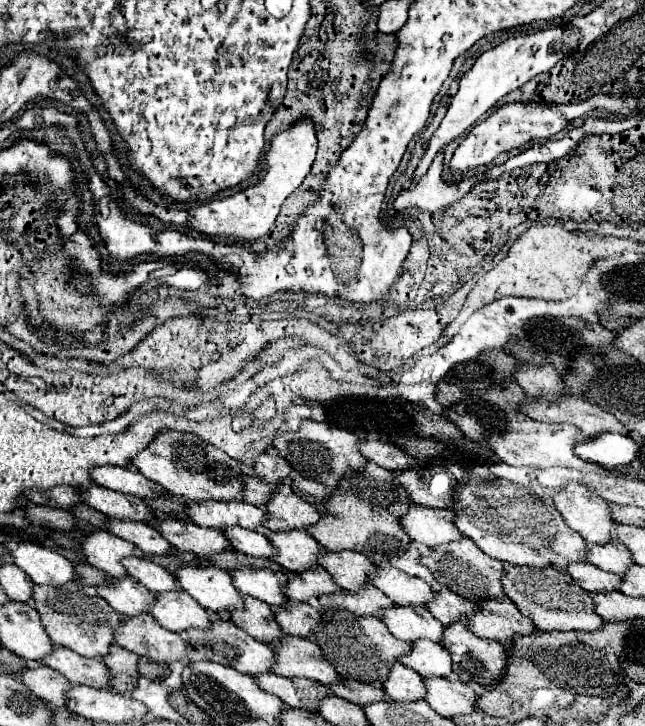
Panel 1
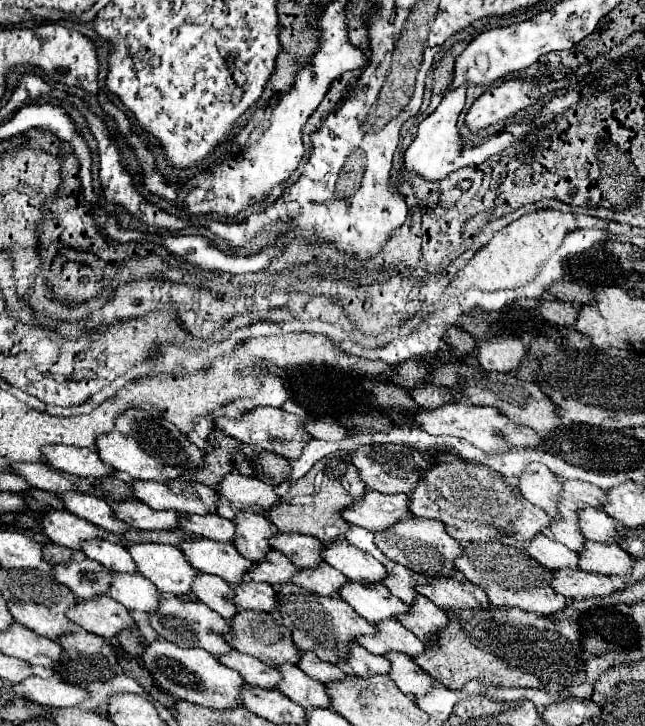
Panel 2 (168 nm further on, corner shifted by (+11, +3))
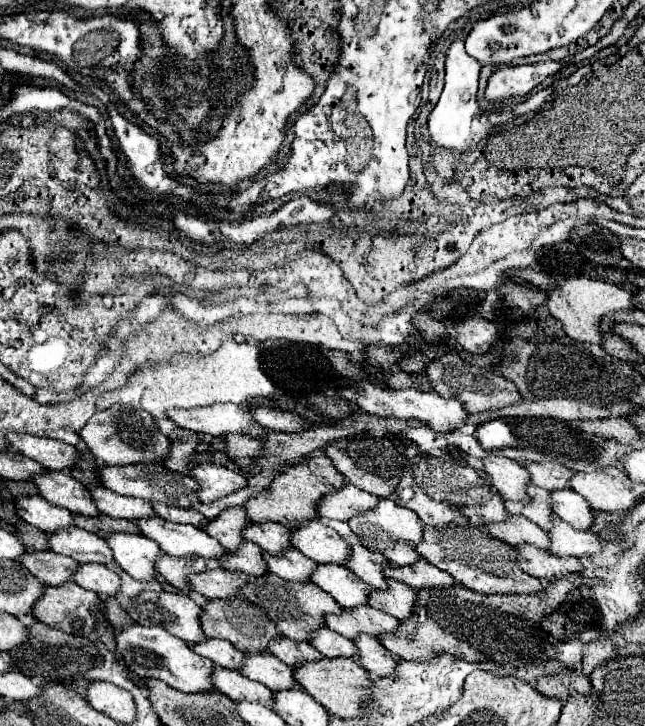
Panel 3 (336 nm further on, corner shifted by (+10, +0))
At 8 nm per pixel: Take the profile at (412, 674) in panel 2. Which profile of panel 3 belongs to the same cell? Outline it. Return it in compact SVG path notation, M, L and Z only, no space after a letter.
M360 635L354 643L360 649L360 663L362 667L366 667L370 675L374 677L394 677L396 675L398 659L390 655L390 651L386 651L380 641L376 641L370 635Z

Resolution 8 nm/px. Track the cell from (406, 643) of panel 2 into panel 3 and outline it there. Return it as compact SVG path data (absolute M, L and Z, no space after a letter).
M370 605L356 607L356 609L344 609L342 615L328 615L326 625L340 633L346 639L356 639L356 635L372 635L380 639L382 635L396 633L400 621L394 619L392 615L386 615L382 611L376 611Z

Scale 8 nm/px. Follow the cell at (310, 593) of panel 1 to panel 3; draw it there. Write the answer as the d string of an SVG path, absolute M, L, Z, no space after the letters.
M244 541L242 547L234 553L228 553L226 559L220 561L220 565L228 571L242 571L246 575L254 575L254 577L262 577L268 573L266 567L266 559L264 559L264 551L250 541Z

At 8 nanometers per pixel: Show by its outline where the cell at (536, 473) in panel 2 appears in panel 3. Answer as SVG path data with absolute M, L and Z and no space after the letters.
M486 457L482 467L490 477L500 495L512 503L526 501L526 487L530 485L530 473L524 465L506 457Z

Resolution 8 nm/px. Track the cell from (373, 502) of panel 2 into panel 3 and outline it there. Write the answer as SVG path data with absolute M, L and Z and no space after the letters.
M346 483L342 489L322 497L318 503L318 511L326 519L348 521L354 515L360 515L362 511L370 511L370 507L376 507L378 499L380 497L360 491L352 483Z

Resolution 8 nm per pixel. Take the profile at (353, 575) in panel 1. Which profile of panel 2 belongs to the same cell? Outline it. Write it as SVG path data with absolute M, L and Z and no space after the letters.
M277 532L273 540L269 540L269 546L283 552L297 568L313 568L319 562L323 564L323 544L313 536L299 532Z

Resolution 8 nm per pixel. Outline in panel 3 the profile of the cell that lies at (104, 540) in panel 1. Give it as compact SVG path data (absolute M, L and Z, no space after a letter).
M20 497L16 501L16 509L20 519L42 529L44 533L54 533L74 525L74 517L68 509L56 507L42 497Z

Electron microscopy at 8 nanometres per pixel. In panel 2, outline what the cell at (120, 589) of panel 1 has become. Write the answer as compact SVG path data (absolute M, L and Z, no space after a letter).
M73 558L67 564L55 564L51 572L53 578L67 586L77 598L93 598L105 594L109 588L109 570L89 558Z

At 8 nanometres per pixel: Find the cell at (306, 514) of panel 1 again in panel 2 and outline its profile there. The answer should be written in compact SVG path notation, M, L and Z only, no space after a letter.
M237 470L223 476L217 486L217 494L217 514L229 520L233 520L241 510L253 510L257 514L263 514L273 506L273 502L279 500L273 486L251 476L243 476Z

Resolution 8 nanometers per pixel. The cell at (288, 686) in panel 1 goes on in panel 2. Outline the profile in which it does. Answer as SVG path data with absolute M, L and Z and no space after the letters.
M231 650L225 656L219 656L219 662L225 664L227 668L237 670L243 676L243 680L247 684L253 684L253 686L275 688L277 680L281 678L281 674L275 668L265 666L261 660L257 660L253 656L247 656L243 652L237 652L237 650Z

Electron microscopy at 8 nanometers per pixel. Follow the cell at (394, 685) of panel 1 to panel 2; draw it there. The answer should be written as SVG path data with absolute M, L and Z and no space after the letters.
M357 642L349 644L345 664L353 670L355 676L373 676L389 672L389 662L383 656L365 652L365 648L361 648Z

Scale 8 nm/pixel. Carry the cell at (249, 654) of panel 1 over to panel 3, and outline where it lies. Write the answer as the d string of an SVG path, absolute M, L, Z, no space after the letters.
M144 591L136 599L130 599L130 603L126 605L126 611L138 625L146 625L146 627L160 625L162 629L180 637L188 645L196 645L196 643L206 641L206 635L202 631L202 607L196 605L188 595L168 593L168 591L160 591L160 593Z

